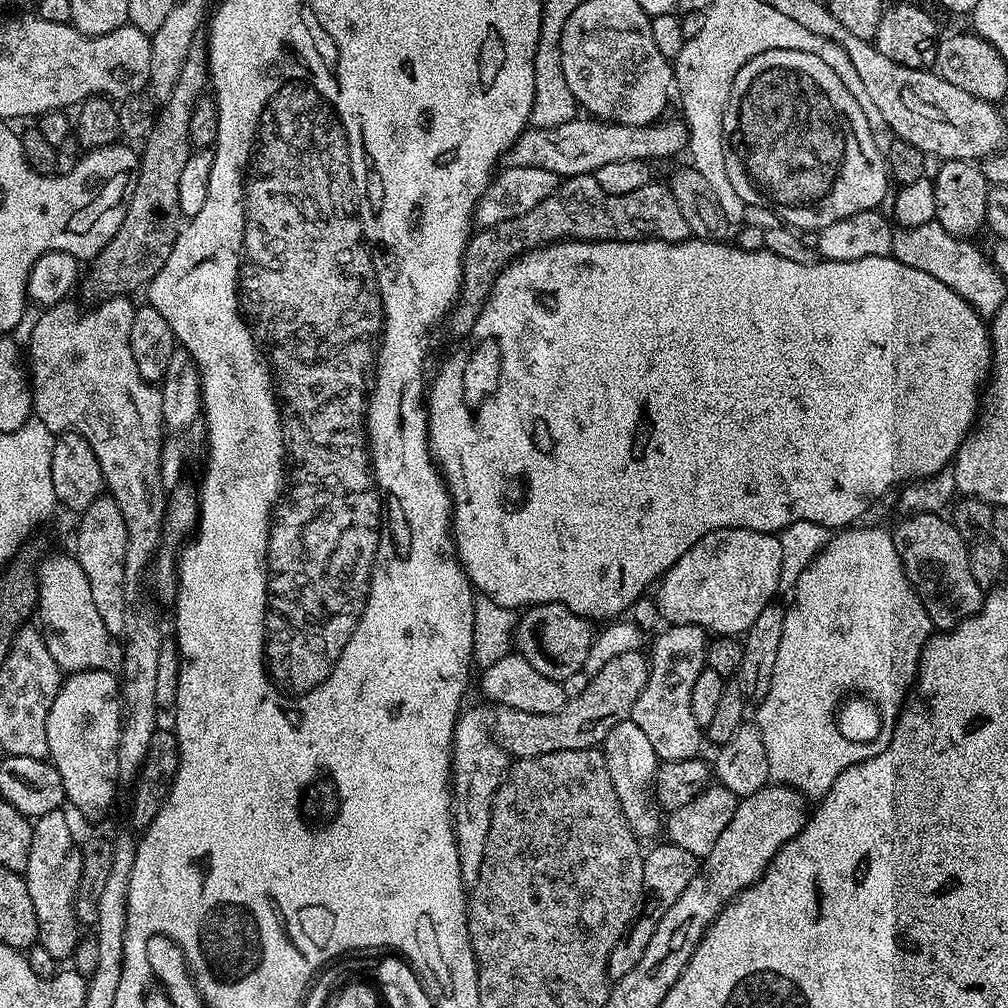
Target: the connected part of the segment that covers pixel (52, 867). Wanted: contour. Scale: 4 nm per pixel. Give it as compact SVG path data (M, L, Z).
M57 810L35 817L30 862L26 862L26 870L22 873L26 890L30 890L30 902L34 902L34 914L38 914L39 947L44 948L46 954L50 954L57 962L72 958L82 939L82 925L72 907L78 882L82 878L84 853L78 840L76 844L76 836L62 813L63 811Z

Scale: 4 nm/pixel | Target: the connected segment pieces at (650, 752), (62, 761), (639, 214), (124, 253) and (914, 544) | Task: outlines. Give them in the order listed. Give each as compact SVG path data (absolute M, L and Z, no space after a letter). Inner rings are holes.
M631 718L619 720L604 739L602 751L607 760L607 769L610 773L610 780L614 784L615 793L618 794L623 813L626 814L627 821L630 822L637 839L652 838L659 830L661 833L662 814L652 803L653 788L660 759L646 734L639 729L638 724Z
M86 670L71 673L61 683L58 694L54 698L54 706L50 706L50 714L46 718L46 742L50 762L58 770L62 778L65 801L73 804L84 816L100 816L112 804L118 785L118 754L116 747L120 745L120 726L122 723L121 681L113 673L102 670Z
M595 175L569 176L561 179L548 198L542 198L534 210L526 210L518 218L498 222L489 228L473 231L462 261L460 294L447 317L448 332L460 340L476 327L476 319L484 299L490 294L498 274L517 256L545 244L561 240L665 240L677 244L692 236L682 215L682 206L674 198L671 187L664 184L640 184L629 192L607 192Z
M196 35L190 46L190 54L186 54L186 62L182 62L182 74L178 74L178 82L174 82L174 90L168 100L163 101L157 116L143 141L142 151L138 156L138 171L136 185L130 194L130 202L126 210L126 218L122 218L122 226L114 234L114 238L91 261L92 273L88 276L88 288L96 298L110 296L128 296L143 289L166 266L166 258L170 258L170 250L174 250L174 242L178 238L182 227L180 203L178 202L178 181L182 178L182 169L186 166L188 157L194 149L188 139L192 105L201 99L200 92L209 87L208 78L208 46L203 35Z
M918 512L908 519L912 520L900 520L891 529L892 541L906 570L906 578L924 603L928 617L937 629L947 630L983 606L985 589L970 574L969 545L951 519L935 512Z

